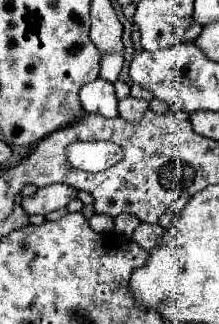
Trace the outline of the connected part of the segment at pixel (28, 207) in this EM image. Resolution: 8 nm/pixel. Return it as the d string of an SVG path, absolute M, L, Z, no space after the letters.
M52 184L52 186L38 188L32 198L24 198L22 208L28 214L48 214L48 212L64 208L76 196L78 196L78 190L74 190L72 186Z

